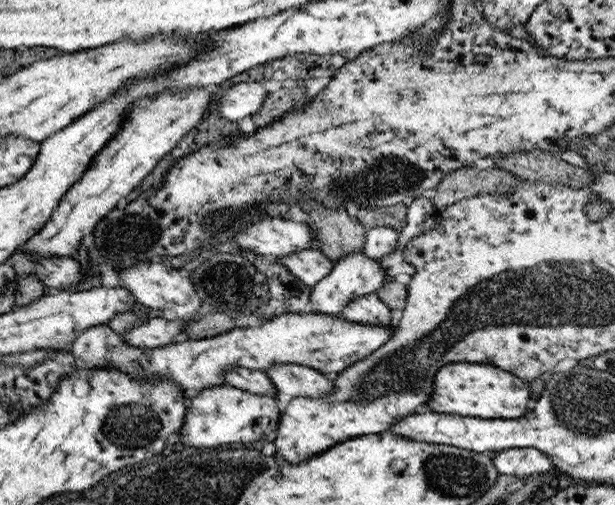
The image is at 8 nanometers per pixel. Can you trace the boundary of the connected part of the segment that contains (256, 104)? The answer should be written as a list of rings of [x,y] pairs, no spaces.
[[[242,82],[230,88],[224,87],[223,92],[219,105],[220,116],[231,121],[256,114],[268,94],[258,82]]]

